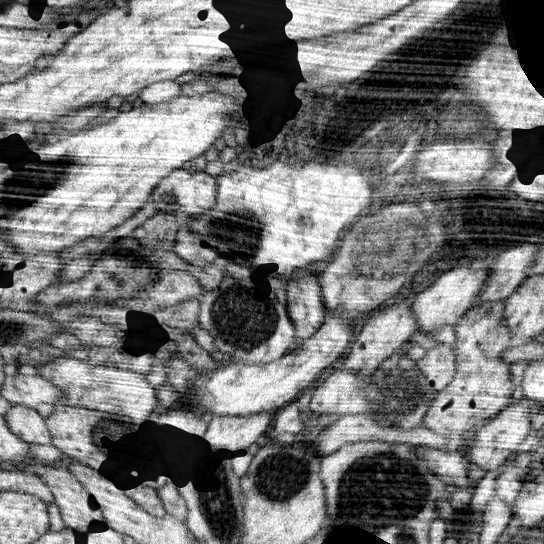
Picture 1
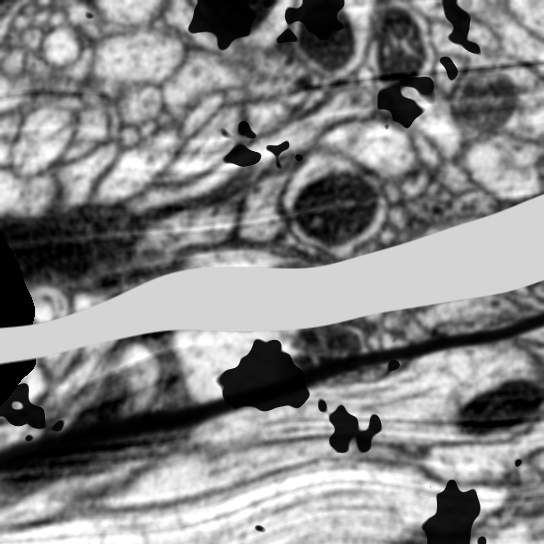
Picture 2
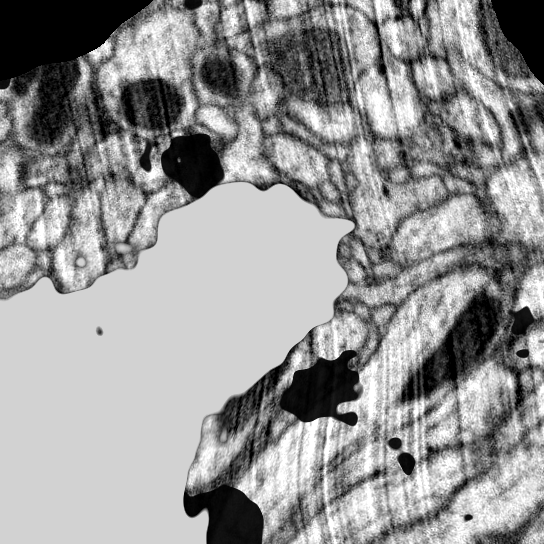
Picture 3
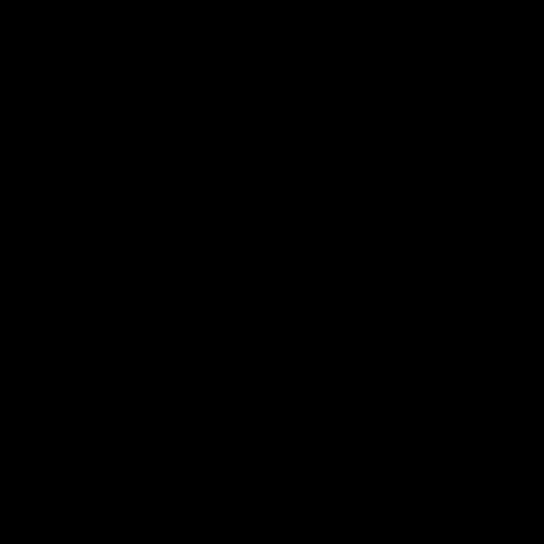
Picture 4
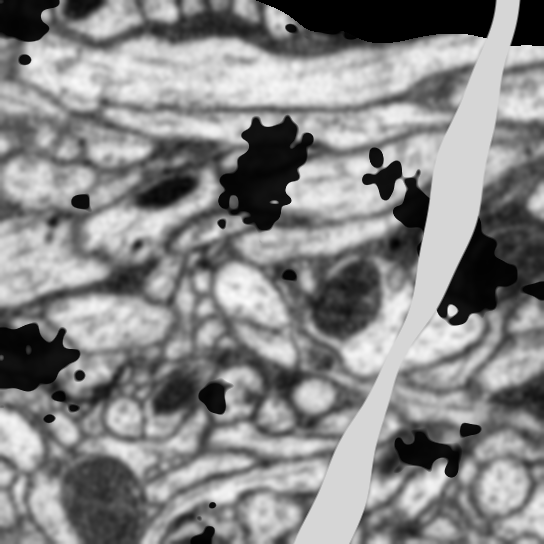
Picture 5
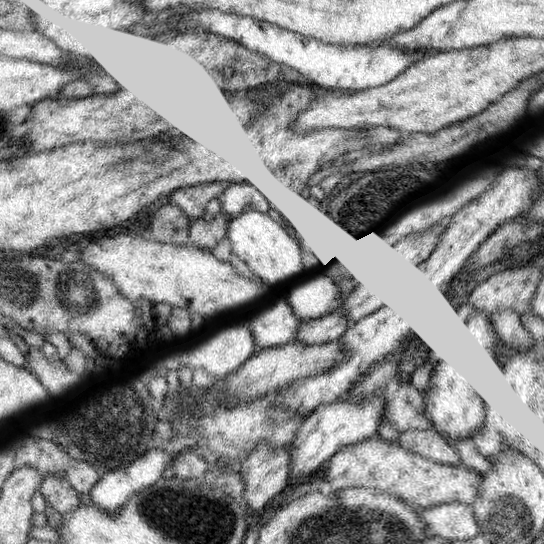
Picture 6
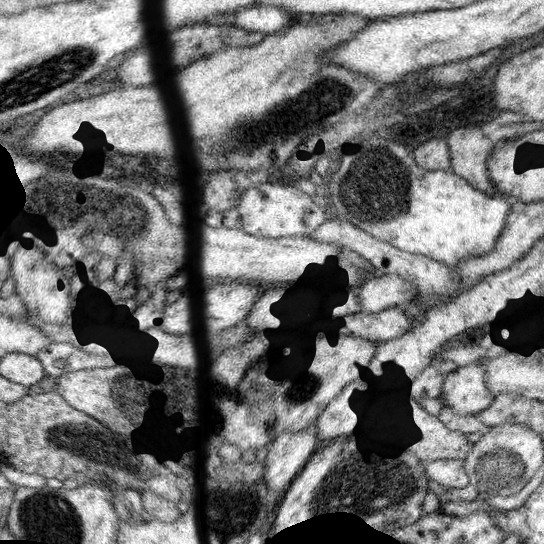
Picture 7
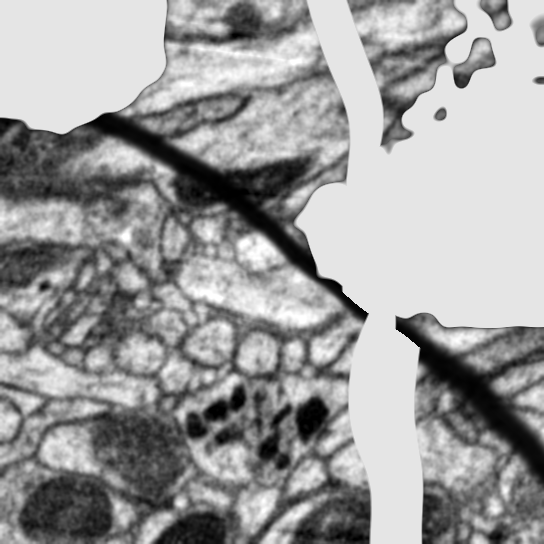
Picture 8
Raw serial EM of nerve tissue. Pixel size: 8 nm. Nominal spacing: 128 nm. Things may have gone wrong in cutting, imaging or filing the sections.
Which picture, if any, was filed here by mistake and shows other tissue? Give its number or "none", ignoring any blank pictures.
none

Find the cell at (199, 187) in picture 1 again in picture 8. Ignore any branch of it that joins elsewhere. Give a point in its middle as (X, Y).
(259, 250)

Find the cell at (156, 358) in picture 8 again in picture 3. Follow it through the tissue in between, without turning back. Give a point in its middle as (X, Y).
(298, 160)

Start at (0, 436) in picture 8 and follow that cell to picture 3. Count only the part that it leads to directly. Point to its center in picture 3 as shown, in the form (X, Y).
(402, 36)

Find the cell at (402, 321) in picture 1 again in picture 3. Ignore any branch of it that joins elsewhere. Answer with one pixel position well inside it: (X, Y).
(120, 204)

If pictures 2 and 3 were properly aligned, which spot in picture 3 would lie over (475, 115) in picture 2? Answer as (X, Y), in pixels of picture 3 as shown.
(321, 77)

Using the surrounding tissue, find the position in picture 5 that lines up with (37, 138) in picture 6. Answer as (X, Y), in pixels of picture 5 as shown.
(40, 197)

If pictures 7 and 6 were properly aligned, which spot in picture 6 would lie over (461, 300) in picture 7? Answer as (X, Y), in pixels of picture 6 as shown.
(458, 259)

